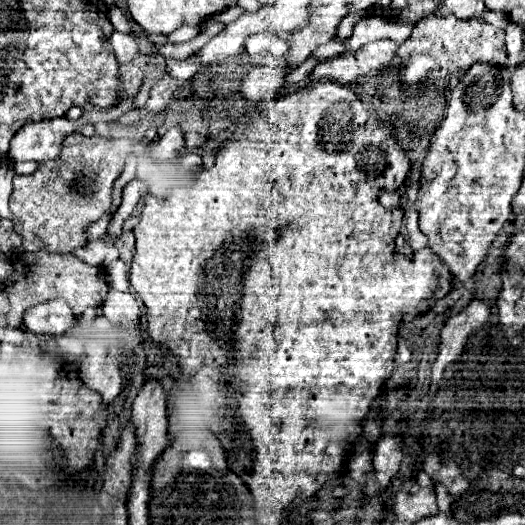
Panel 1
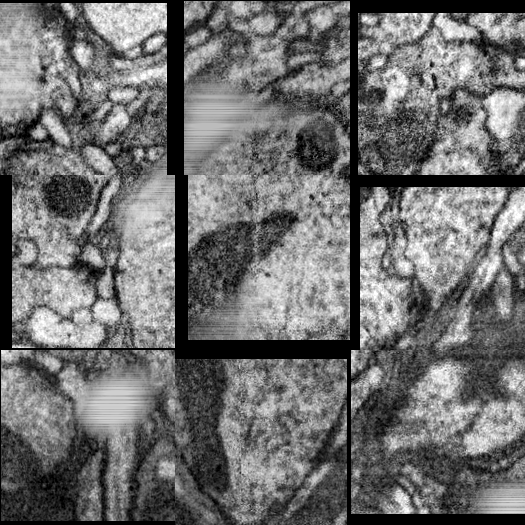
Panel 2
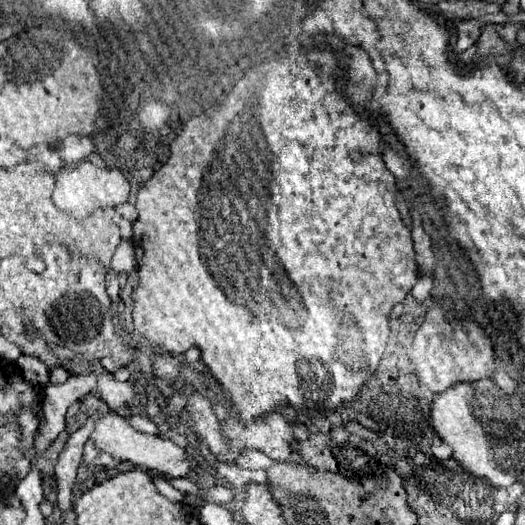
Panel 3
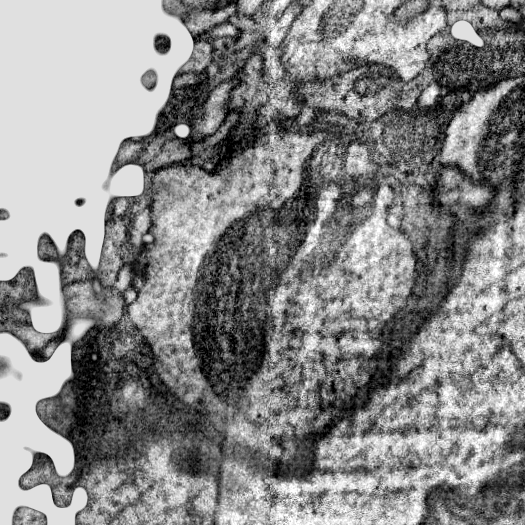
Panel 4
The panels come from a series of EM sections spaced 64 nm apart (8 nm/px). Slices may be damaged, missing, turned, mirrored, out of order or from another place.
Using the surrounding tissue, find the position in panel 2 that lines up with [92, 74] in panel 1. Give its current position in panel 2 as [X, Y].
[57, 88]

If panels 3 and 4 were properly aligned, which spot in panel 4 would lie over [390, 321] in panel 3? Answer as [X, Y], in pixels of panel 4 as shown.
[397, 220]

